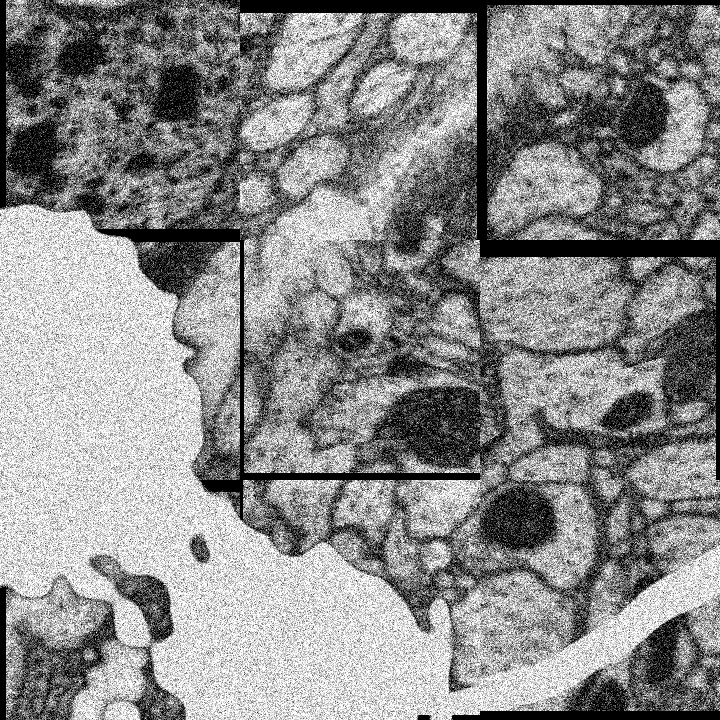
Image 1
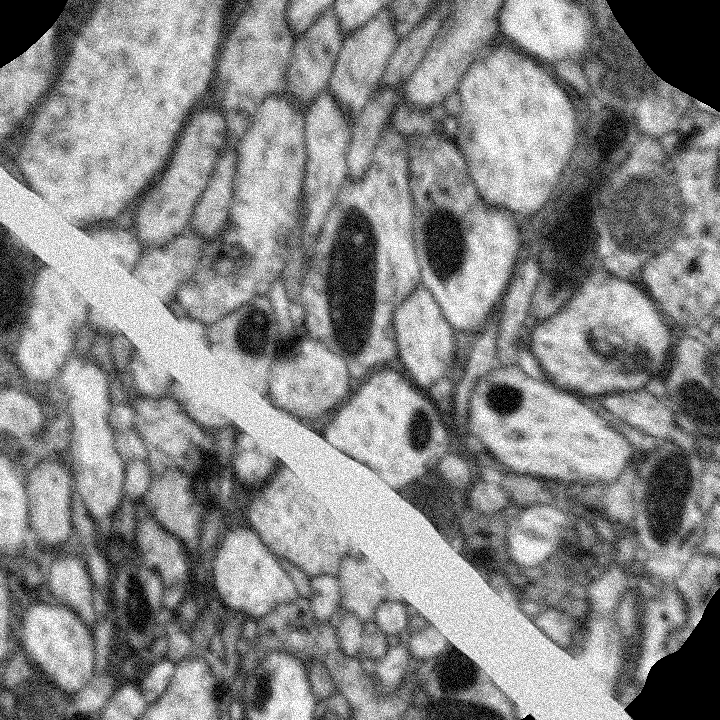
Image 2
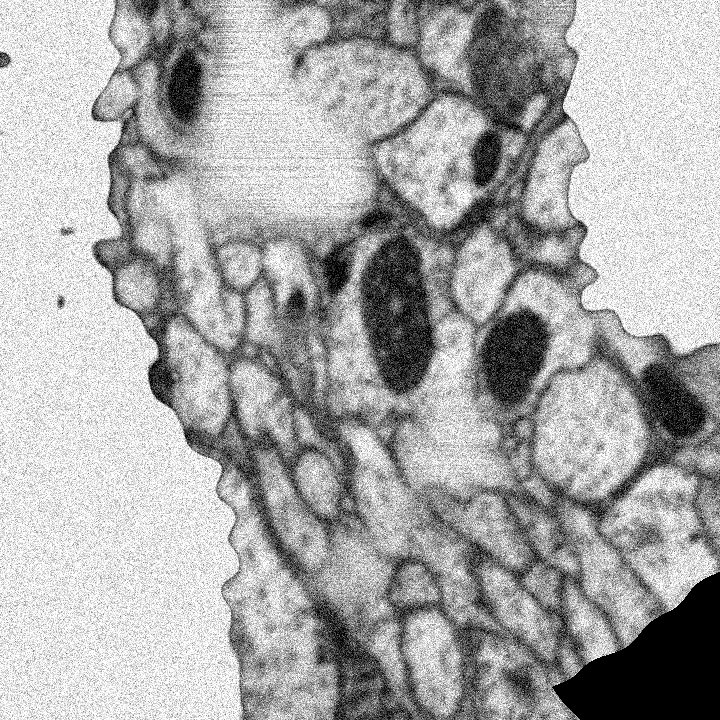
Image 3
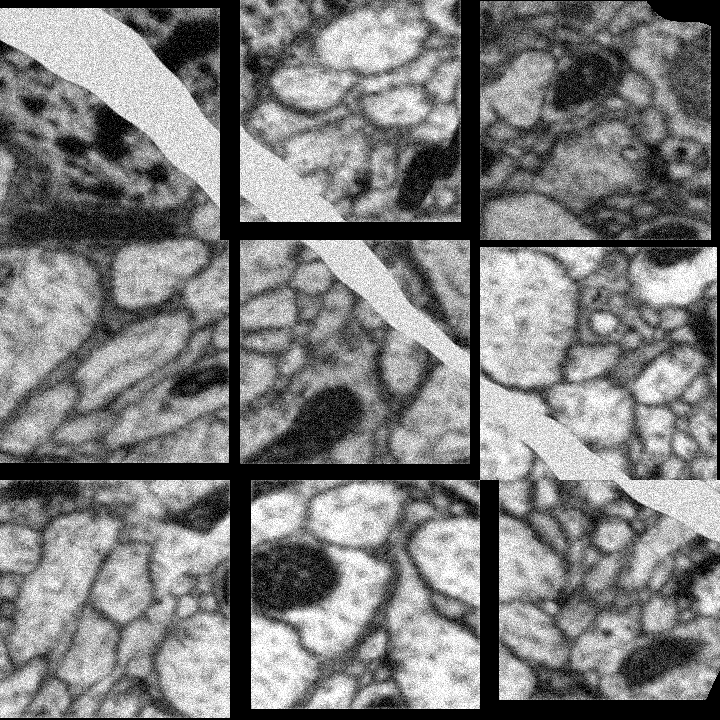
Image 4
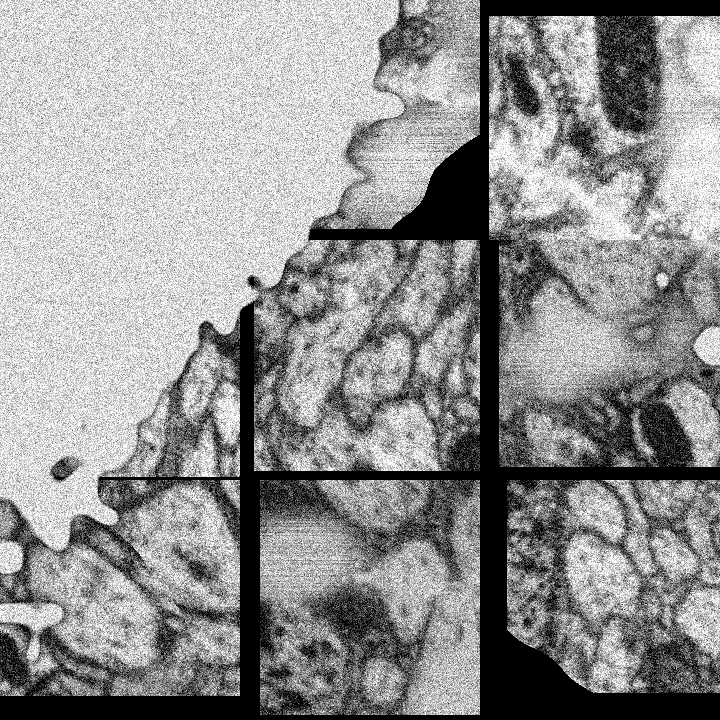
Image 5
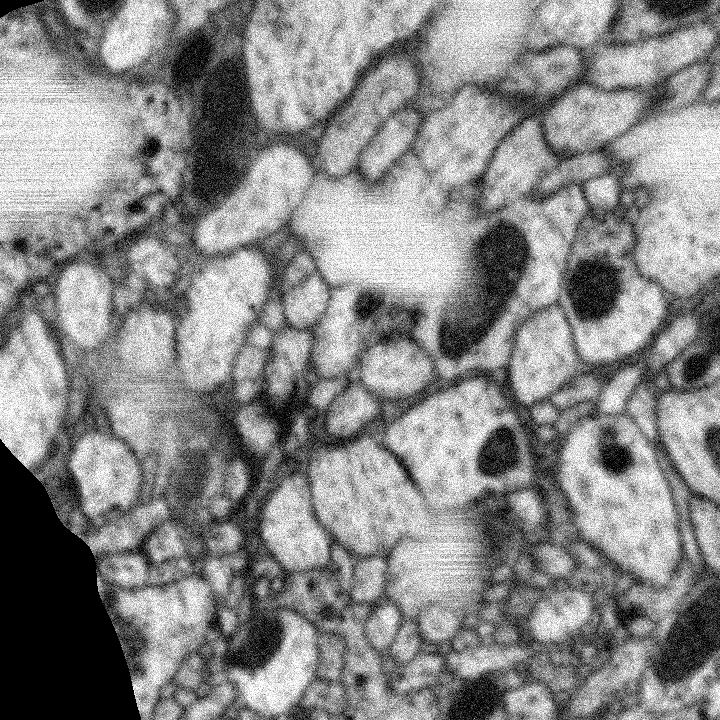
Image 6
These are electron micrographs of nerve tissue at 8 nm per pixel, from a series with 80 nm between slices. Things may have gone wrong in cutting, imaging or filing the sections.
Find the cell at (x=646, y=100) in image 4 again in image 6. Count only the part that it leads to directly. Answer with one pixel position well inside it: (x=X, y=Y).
(x=127, y=570)

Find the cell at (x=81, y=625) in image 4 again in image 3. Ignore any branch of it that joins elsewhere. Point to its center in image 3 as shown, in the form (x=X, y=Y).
(x=487, y=520)

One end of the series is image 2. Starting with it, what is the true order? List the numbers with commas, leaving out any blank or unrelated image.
2, 6, 1, 3, 5, 4

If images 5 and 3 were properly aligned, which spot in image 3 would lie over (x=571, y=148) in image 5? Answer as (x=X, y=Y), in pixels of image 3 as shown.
(x=317, y=259)

